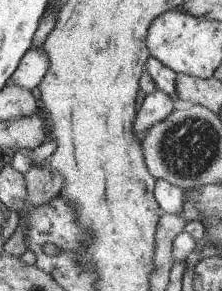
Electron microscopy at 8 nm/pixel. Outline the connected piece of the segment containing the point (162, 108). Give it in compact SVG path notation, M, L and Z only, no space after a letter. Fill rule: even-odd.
M155 90L145 97L141 108L137 112L135 122L133 122L133 134L135 134L135 138L140 145L143 138L147 136L147 130L151 126L163 122L172 109L173 100L160 90Z

